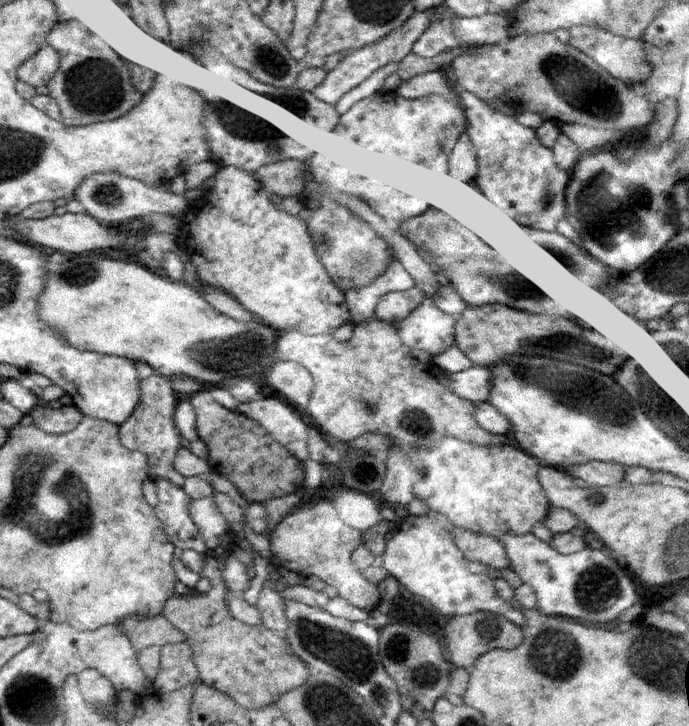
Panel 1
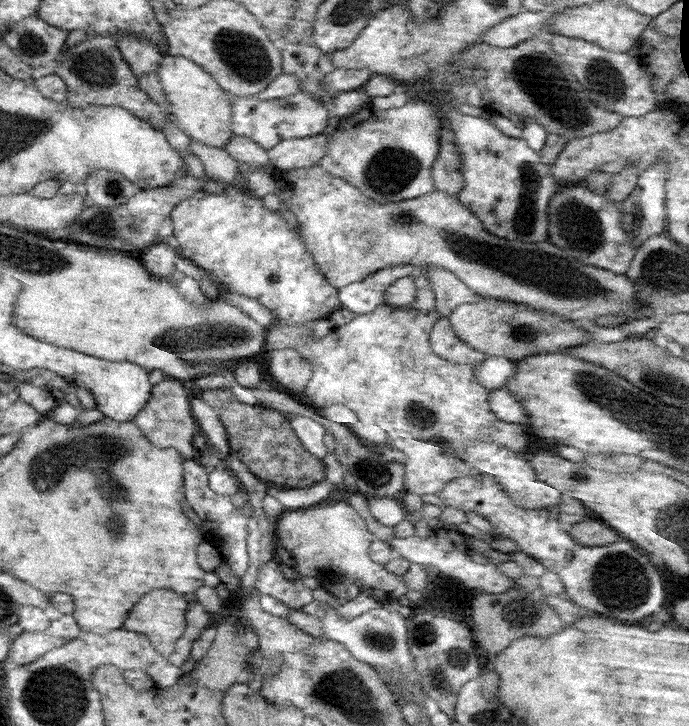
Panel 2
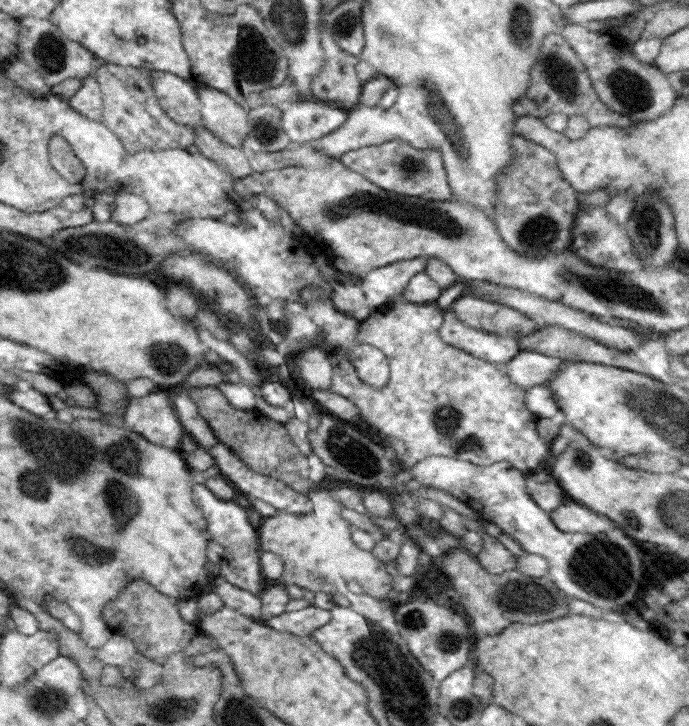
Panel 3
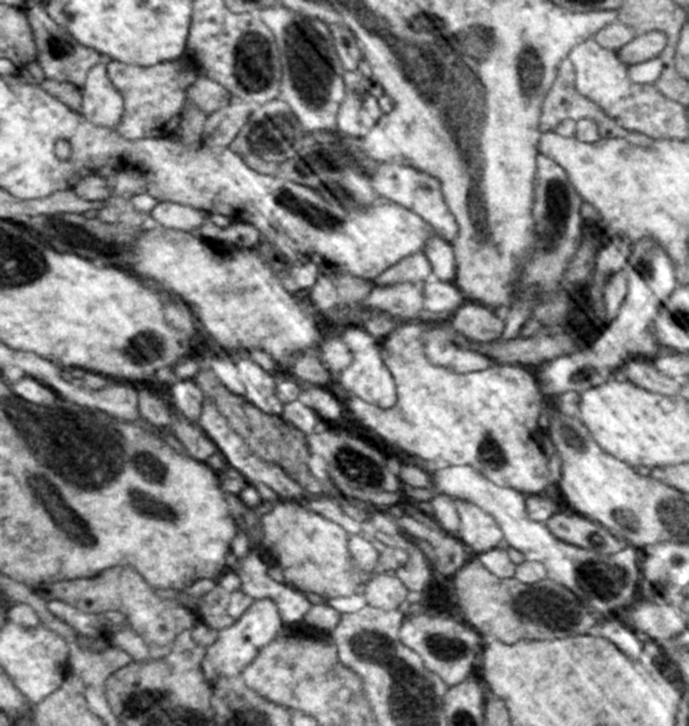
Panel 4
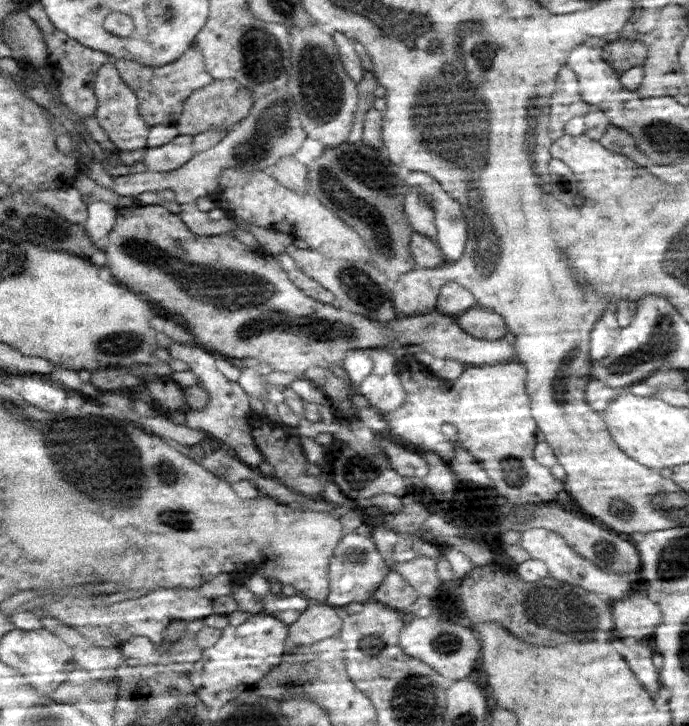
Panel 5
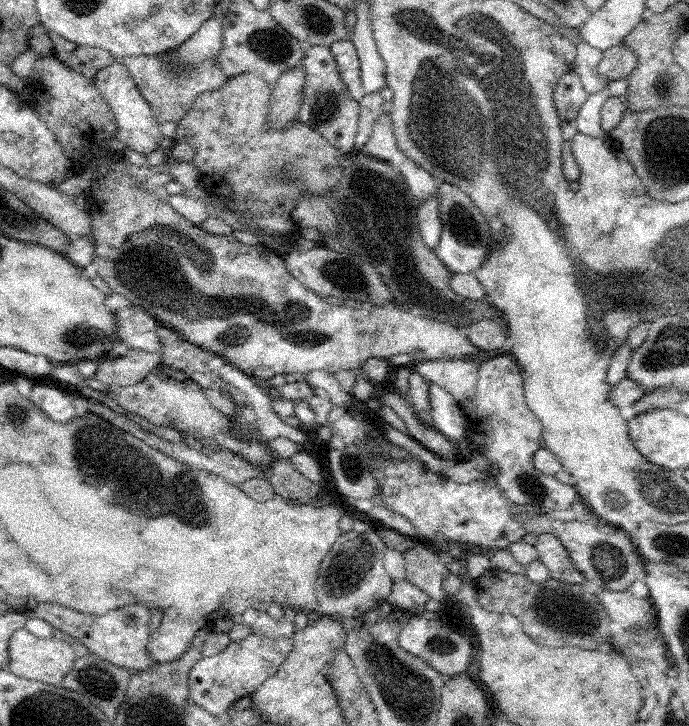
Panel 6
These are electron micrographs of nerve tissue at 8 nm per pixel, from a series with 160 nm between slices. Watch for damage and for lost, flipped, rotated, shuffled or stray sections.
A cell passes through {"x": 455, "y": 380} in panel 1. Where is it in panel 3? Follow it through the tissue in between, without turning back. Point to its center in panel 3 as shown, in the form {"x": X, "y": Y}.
{"x": 530, "y": 370}

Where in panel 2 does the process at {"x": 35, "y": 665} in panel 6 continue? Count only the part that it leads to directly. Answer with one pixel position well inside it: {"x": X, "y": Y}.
{"x": 27, "y": 649}

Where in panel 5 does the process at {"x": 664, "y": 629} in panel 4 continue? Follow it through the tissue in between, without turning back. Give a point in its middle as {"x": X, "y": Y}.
{"x": 637, "y": 616}

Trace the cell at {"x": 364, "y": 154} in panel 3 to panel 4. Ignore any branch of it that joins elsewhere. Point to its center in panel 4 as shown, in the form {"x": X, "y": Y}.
{"x": 413, "y": 188}

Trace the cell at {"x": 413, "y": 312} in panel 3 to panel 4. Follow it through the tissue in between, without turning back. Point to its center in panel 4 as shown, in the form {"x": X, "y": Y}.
{"x": 487, "y": 420}

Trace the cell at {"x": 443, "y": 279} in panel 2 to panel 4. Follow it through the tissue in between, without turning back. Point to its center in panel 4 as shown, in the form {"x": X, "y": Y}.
{"x": 642, "y": 373}

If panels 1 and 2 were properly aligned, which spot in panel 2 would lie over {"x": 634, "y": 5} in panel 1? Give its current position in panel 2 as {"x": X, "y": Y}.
{"x": 609, "y": 16}

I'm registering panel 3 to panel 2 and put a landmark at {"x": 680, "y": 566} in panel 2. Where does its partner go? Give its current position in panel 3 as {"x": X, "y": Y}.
{"x": 664, "y": 550}

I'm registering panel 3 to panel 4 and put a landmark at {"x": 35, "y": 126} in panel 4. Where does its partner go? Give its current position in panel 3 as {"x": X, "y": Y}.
{"x": 37, "y": 136}

